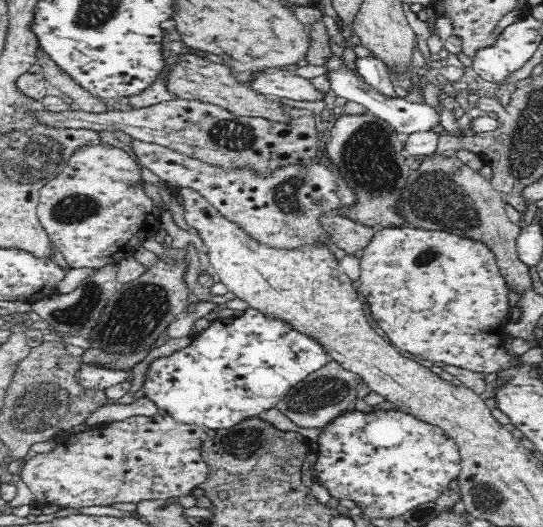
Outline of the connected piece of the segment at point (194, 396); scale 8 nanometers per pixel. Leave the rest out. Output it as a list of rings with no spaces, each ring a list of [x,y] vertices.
[[[252,307],[244,309],[241,316],[211,321],[201,333],[190,336],[190,340],[187,347],[169,357],[151,361],[142,390],[159,411],[168,413],[175,421],[204,426],[206,429],[229,429],[244,419],[273,409],[297,382],[332,360],[317,340],[297,331],[285,320],[266,316]]]

